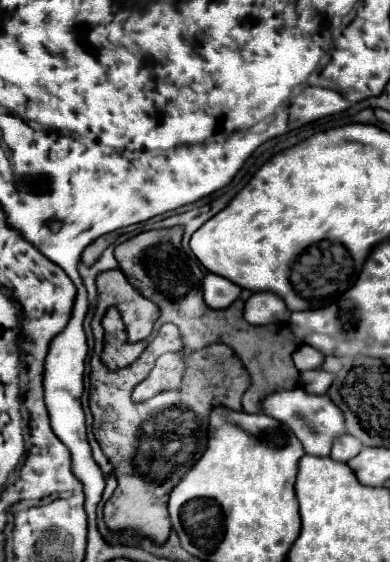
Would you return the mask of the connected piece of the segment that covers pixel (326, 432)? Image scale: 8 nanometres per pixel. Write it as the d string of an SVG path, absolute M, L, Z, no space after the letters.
M300 387L290 389L290 391L278 391L278 393L272 393L262 403L262 411L286 423L294 431L294 435L300 439L308 455L328 457L332 449L332 441L344 435L344 417L340 417L340 409L336 409L336 405L328 401L328 395L310 395L310 393L300 391Z

